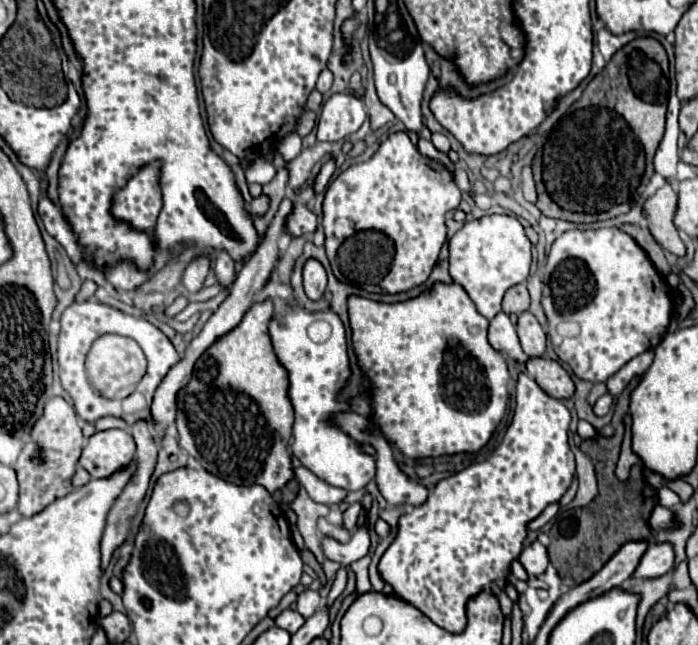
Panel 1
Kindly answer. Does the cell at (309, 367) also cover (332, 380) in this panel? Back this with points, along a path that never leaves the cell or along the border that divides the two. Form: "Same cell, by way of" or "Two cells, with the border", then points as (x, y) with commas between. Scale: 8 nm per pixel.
Same cell, by way of (318, 374)

